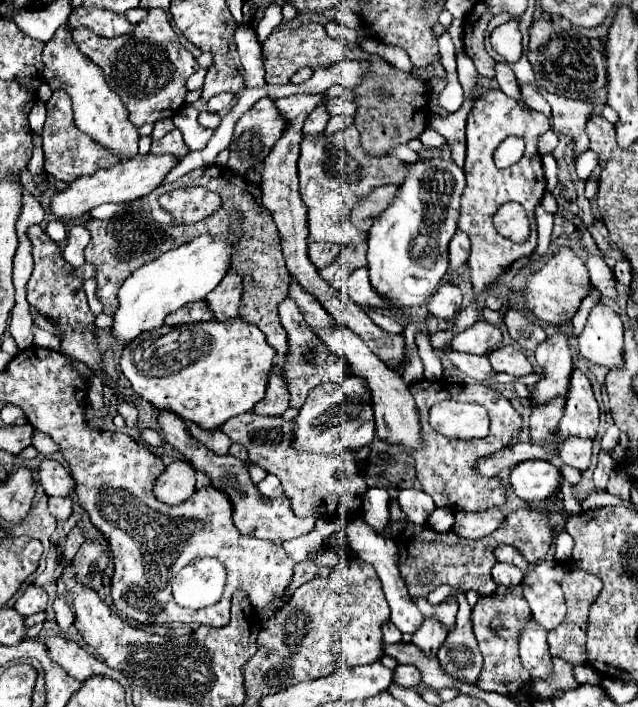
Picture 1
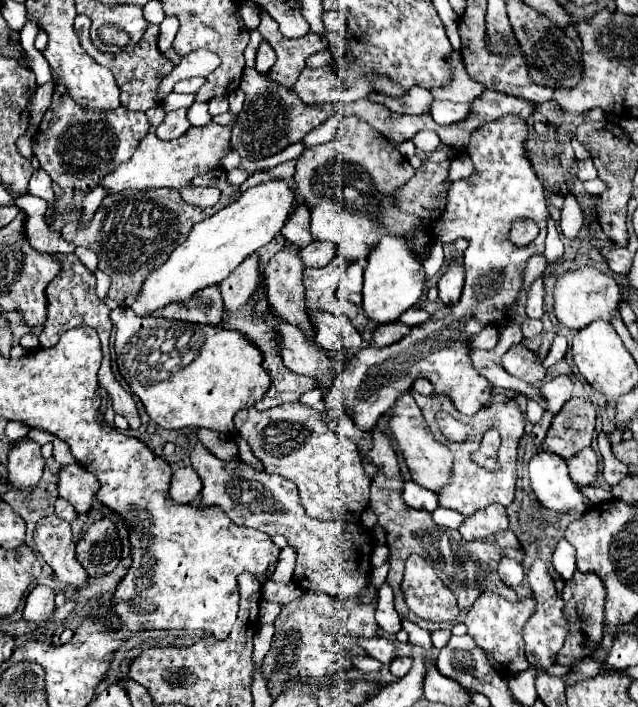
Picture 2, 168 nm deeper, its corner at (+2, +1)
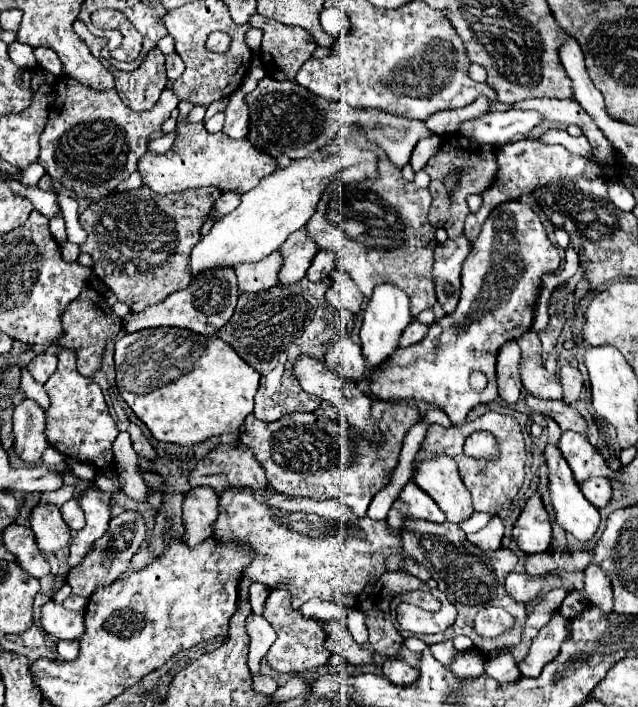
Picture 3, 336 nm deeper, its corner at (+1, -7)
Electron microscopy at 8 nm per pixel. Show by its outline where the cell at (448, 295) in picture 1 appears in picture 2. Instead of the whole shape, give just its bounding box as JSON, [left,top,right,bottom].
[438,260,464,306]

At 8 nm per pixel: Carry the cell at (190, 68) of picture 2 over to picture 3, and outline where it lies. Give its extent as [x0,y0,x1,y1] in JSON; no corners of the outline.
[39,80,179,202]

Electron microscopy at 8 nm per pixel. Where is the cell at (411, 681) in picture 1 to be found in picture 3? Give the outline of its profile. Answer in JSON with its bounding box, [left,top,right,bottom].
[383,658,419,686]

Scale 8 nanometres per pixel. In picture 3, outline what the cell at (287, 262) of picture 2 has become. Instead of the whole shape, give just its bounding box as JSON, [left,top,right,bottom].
[279,230,319,286]

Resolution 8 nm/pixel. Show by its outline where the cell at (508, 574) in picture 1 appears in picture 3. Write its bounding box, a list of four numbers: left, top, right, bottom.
[505,572,543,602]

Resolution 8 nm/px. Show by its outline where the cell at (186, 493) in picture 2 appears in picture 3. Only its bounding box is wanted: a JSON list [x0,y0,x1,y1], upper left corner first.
[183,486,217,546]

